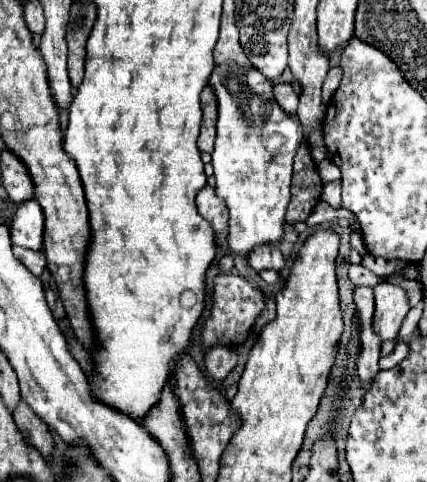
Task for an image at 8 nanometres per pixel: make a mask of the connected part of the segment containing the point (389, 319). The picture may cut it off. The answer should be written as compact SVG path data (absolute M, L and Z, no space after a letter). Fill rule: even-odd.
M381 282L375 286L375 332L381 340L395 340L403 318L409 312L409 300L403 288Z

